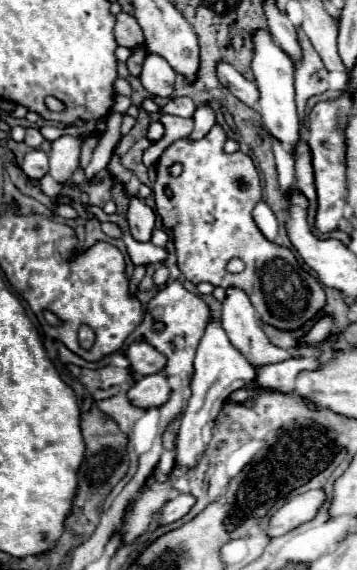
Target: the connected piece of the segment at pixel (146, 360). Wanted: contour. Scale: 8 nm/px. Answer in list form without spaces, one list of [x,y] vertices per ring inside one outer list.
[[[147,341],[131,343],[125,355],[127,355],[129,363],[131,363],[129,369],[135,375],[153,375],[153,373],[163,371],[165,365],[167,365],[167,357]]]

